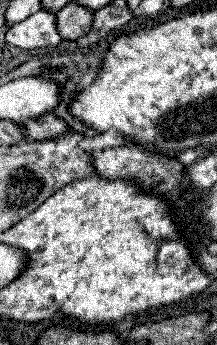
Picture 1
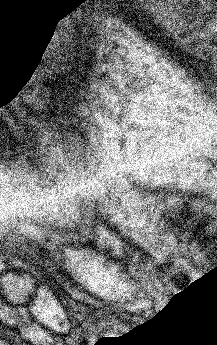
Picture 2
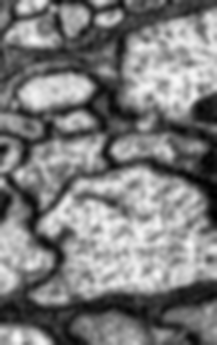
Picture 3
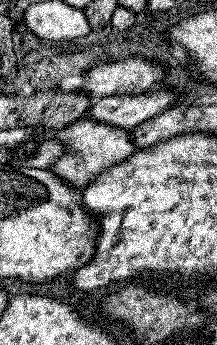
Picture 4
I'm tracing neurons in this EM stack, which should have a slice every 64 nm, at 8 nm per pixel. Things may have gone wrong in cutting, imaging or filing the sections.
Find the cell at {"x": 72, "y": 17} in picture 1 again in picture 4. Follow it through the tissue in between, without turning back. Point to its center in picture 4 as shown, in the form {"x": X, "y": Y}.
{"x": 100, "y": 13}

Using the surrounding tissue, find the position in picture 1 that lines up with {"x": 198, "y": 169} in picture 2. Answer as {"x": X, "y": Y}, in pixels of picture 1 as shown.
{"x": 50, "y": 228}

